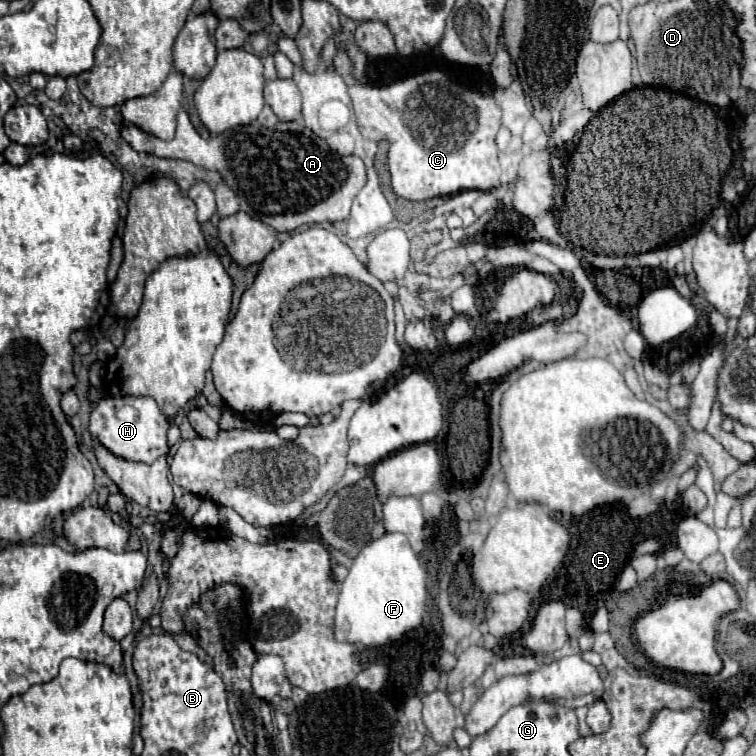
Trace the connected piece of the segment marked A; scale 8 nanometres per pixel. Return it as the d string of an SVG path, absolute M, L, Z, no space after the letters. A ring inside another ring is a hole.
M182 109L178 111L178 131L172 141L162 141L134 125L124 125L122 137L134 151L184 159L204 169L218 171L240 197L240 209L276 231L294 231L308 223L348 219L354 197L366 185L366 167L360 157L342 157L330 151L324 139L296 121L276 123L272 129L254 121L236 131L226 131L220 137L202 139L192 127L188 113Z

